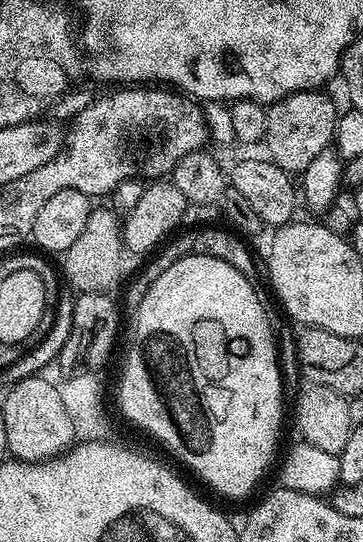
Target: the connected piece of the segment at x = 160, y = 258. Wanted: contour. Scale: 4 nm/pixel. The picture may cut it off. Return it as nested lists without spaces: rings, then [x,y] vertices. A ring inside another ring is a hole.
[[[196,226],[188,230],[185,236],[177,235],[175,238],[169,239],[151,257],[153,260],[149,264],[147,261],[136,275],[127,281],[128,293],[124,296],[125,305],[123,304],[123,307],[125,309],[128,307],[128,312],[134,314],[138,310],[142,298],[146,298],[146,290],[150,290],[150,286],[158,278],[158,274],[166,274],[166,270],[170,270],[170,266],[174,266],[174,262],[178,262],[184,256],[209,256],[218,258],[222,262],[230,262],[230,266],[234,266],[234,270],[238,270],[238,274],[242,274],[242,278],[253,282],[259,281],[258,278],[262,276],[262,272],[261,269],[260,272],[256,269],[256,260],[252,257],[252,252],[244,245],[247,243],[235,231],[229,230],[227,227],[224,227],[225,229],[216,227],[220,226]]]

